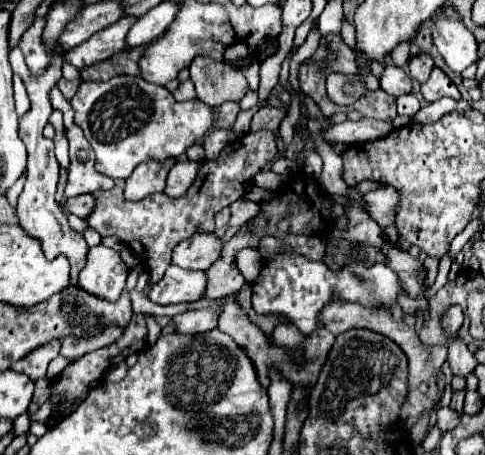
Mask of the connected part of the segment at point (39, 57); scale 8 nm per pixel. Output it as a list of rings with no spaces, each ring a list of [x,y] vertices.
[[[43,17],[35,19],[33,25],[25,31],[25,35],[23,35],[21,41],[19,41],[19,49],[23,51],[25,61],[27,61],[27,65],[29,65],[29,69],[31,69],[33,75],[41,75],[43,69],[49,65],[49,61],[47,61],[49,55],[47,55],[43,43],[41,43],[43,23],[45,23]]]

